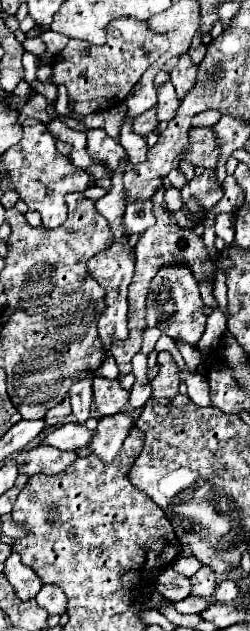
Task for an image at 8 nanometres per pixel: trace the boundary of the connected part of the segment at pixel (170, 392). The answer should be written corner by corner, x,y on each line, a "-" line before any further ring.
160,352
158,364
162,364
158,376
150,382
152,384
152,398
174,398
178,394
180,374
176,368
176,362
168,352

